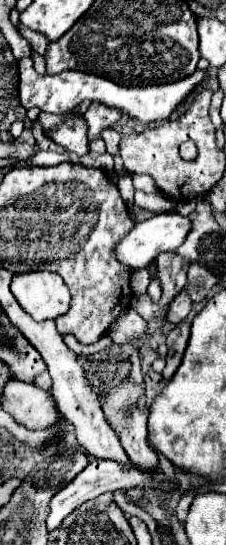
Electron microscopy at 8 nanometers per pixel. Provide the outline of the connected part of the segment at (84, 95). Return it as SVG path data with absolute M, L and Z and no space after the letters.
M23 58L19 60L19 90L21 90L21 104L25 108L33 108L37 106L43 112L49 114L69 114L79 102L83 100L91 100L91 102L99 102L105 104L109 108L117 108L123 114L127 114L129 118L141 122L141 124L151 124L151 122L159 122L159 120L167 120L177 106L205 80L209 78L207 70L197 70L195 74L191 74L189 78L171 82L171 84L161 84L161 86L145 86L145 88L127 88L127 86L117 86L115 82L109 82L107 78L95 76L95 74L85 74L81 70L63 70L61 74L47 74L47 76L39 76L33 68L33 60L31 58Z

